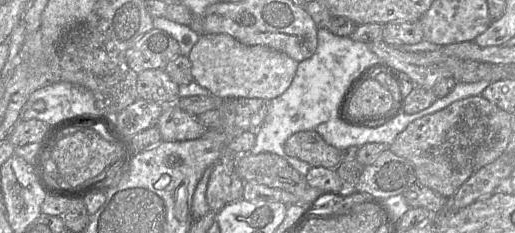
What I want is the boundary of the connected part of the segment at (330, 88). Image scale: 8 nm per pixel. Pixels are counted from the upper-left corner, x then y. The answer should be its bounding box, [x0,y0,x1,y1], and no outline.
[250,28,387,177]

